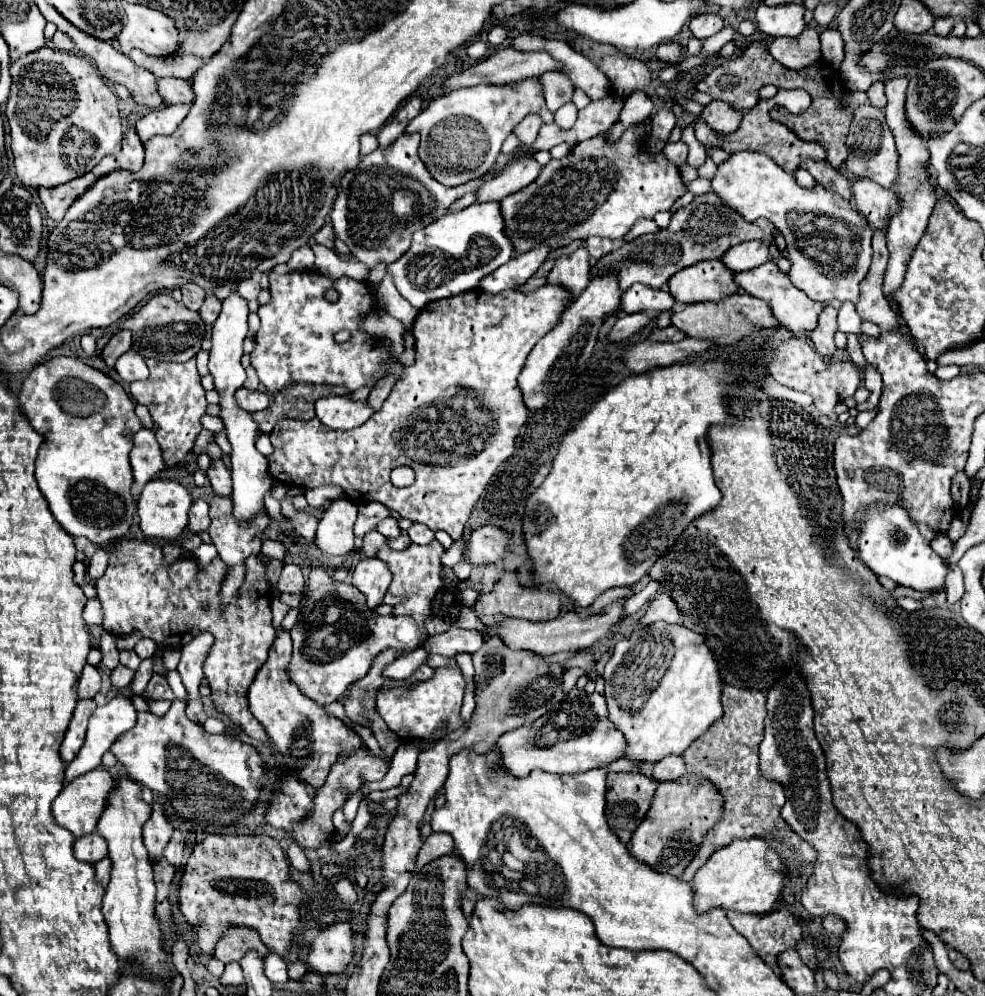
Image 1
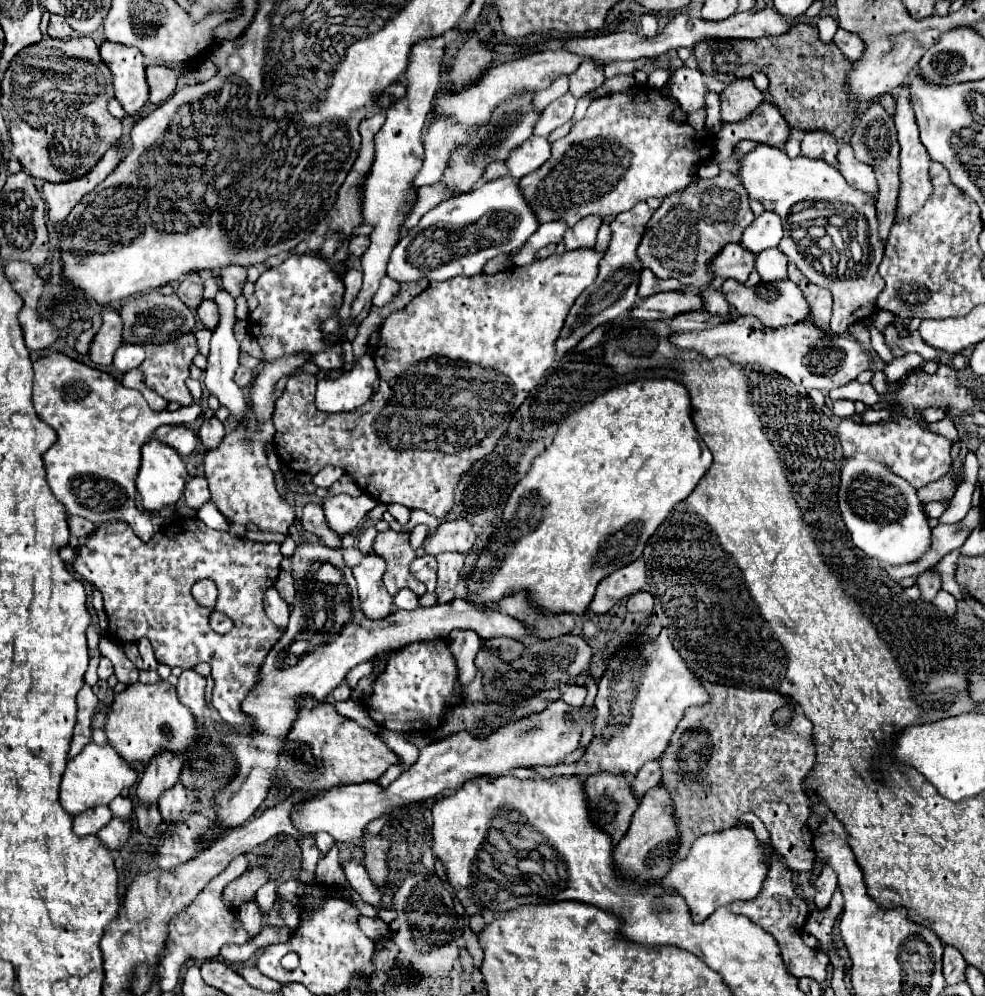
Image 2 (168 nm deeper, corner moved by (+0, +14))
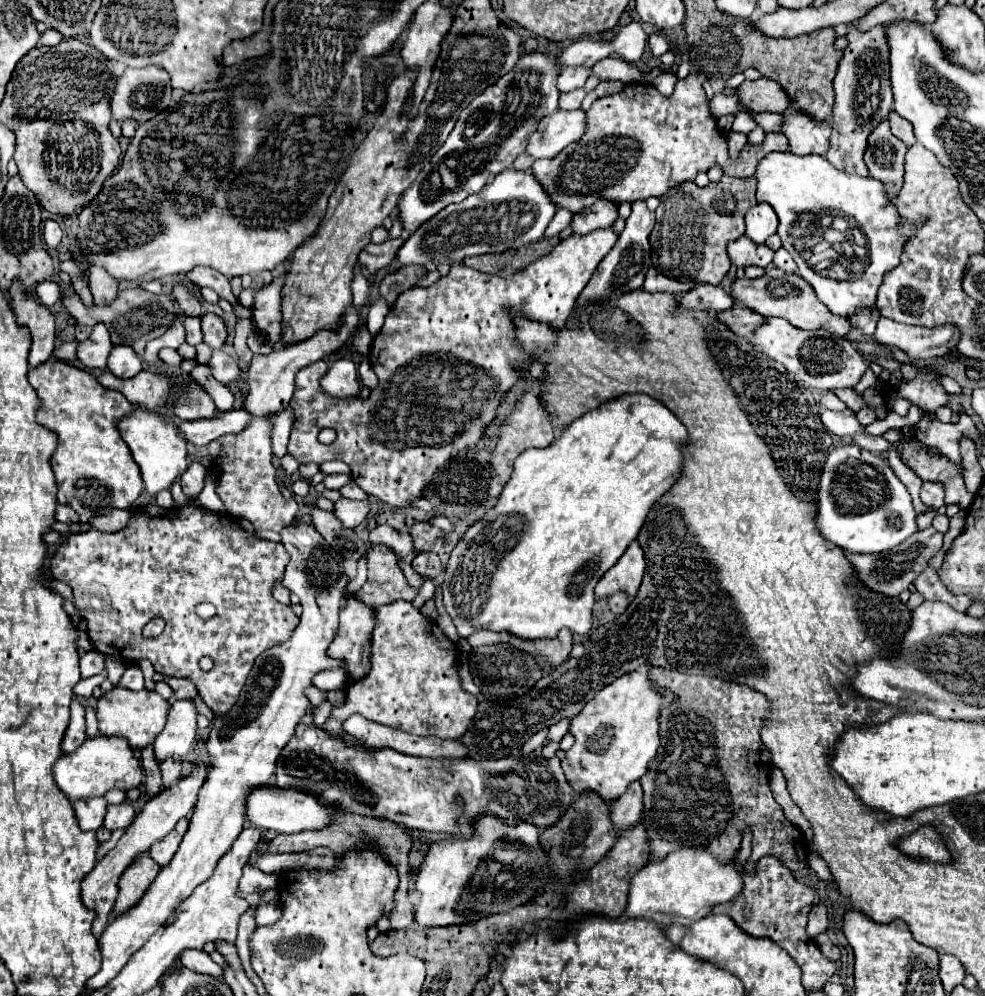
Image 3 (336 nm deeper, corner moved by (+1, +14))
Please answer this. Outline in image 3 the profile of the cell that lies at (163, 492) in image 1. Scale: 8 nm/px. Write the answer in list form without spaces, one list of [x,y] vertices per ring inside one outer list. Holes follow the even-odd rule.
[[[134,407],[130,415],[122,417],[118,421],[118,431],[126,445],[130,447],[134,461],[140,467],[142,479],[144,479],[144,489],[150,495],[156,495],[162,489],[168,489],[180,475],[188,469],[190,457],[188,457],[188,443],[186,437],[178,431],[178,427],[170,421],[164,421],[164,417],[156,411],[148,411],[144,407]]]

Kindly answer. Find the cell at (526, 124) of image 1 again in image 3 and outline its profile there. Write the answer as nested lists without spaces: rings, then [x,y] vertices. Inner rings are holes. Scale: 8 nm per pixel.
[[[564,67],[558,77],[558,89],[564,93],[564,91],[584,87],[584,83],[590,75],[592,75],[590,67]]]

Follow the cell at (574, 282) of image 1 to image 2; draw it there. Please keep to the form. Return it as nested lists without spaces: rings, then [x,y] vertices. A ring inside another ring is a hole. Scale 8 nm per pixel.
[[[583,217],[583,221],[579,221],[579,225],[569,227],[565,231],[565,239],[563,239],[565,249],[573,251],[573,249],[581,249],[581,247],[593,247],[601,221],[603,221],[601,217]]]

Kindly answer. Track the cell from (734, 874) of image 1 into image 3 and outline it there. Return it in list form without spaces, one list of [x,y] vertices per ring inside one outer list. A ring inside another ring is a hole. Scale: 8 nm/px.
[[[680,849],[666,855],[662,861],[650,861],[646,869],[640,869],[630,879],[626,917],[652,919],[654,923],[666,925],[692,925],[706,915],[714,905],[734,899],[742,891],[742,877],[734,863],[722,865],[704,849]]]

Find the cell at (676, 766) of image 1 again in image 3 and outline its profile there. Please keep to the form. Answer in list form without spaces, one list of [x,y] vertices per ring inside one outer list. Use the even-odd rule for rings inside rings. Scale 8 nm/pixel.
[[[638,781],[630,783],[626,793],[614,801],[610,807],[610,819],[616,825],[616,829],[630,829],[640,821],[642,813],[642,787]]]

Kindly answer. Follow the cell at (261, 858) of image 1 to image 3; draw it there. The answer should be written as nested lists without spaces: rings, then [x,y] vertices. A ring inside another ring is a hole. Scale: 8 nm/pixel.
[[[182,819],[182,821],[178,821],[178,825],[162,841],[156,841],[152,845],[150,855],[158,865],[166,865],[170,861],[170,857],[174,857],[174,851],[178,849],[186,829],[188,829],[188,819]]]

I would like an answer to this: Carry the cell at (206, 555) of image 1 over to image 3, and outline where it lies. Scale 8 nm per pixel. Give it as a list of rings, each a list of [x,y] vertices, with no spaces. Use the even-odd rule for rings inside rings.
[[[208,469],[206,479],[204,479],[204,489],[202,493],[196,497],[196,503],[202,505],[204,509],[210,509],[212,513],[224,513],[226,509],[222,509],[222,501],[216,493],[216,485],[214,485],[216,477],[214,477],[214,469]]]

